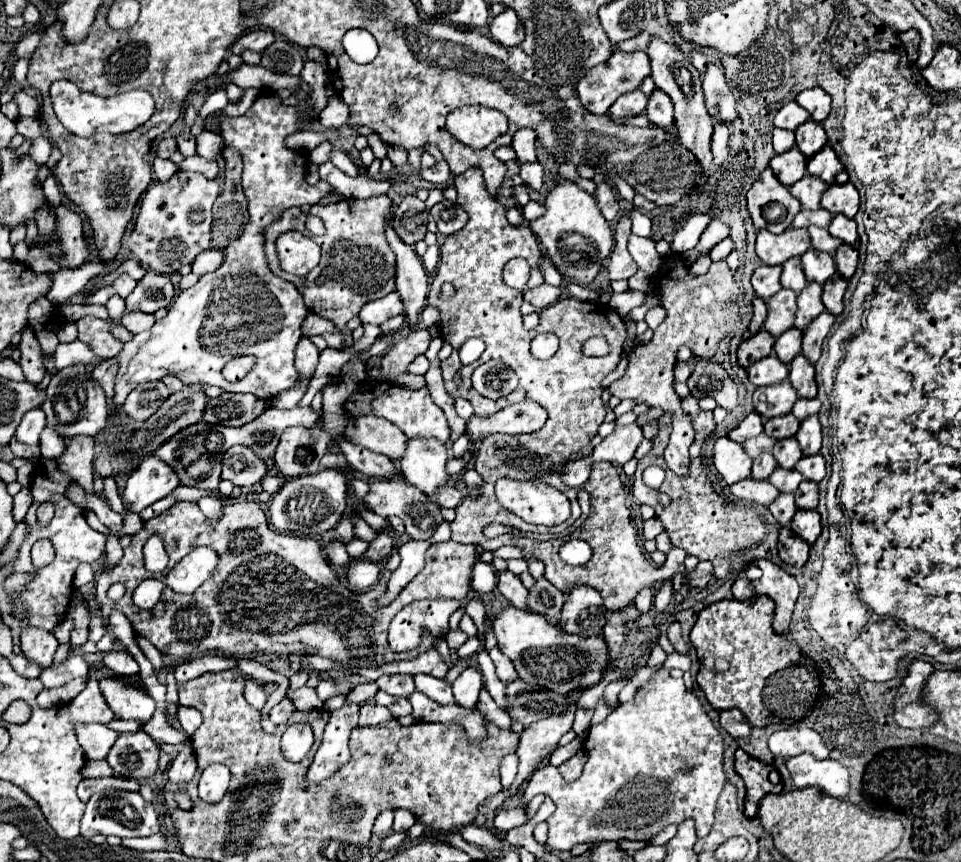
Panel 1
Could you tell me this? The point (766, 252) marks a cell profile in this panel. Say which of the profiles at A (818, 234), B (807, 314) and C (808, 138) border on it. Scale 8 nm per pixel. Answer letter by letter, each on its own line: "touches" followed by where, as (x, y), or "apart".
A: touches (810, 237)
B: apart
C: apart

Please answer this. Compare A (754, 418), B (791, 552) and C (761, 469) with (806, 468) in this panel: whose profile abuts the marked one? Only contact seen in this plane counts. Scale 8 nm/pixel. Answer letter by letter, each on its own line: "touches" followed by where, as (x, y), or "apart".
A: apart
B: apart
C: apart

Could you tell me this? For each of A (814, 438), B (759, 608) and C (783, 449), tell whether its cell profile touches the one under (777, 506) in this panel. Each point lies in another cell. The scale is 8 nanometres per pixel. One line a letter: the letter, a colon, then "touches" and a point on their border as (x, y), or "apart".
A: apart
B: apart
C: apart

